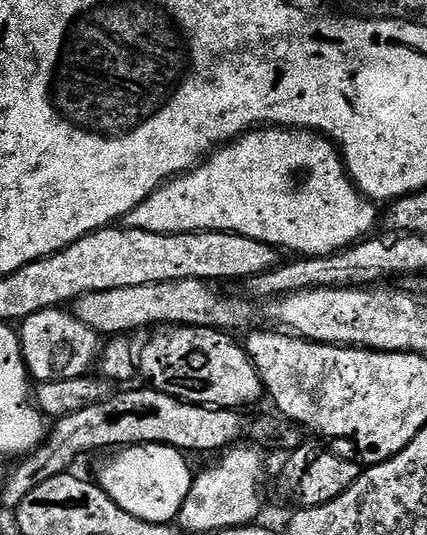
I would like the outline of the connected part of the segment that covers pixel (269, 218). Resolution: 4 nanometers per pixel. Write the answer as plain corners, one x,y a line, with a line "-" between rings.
261,127
259,129
251,130
242,134
241,137
234,141
229,141
227,145
221,145
205,160
203,163
196,166
195,169
189,169
186,173
181,173
180,176
172,178
171,181
164,182
159,189
156,189
148,196
142,203
138,203
138,207
134,207
134,211
130,211
122,218
123,228
137,229
138,231
154,231
155,233
198,233
207,231
210,233
237,233
238,235
246,235
250,239
258,239
262,243
275,247
277,250
289,249
289,254
299,255
300,257
325,257
328,253
338,253
341,249
346,249
350,245
355,245
357,241
369,236
377,228
376,225
376,209
377,206
373,204
369,198
363,196
359,189
352,183
352,178
348,176
347,169
344,168
344,161
340,158
340,150
336,148
335,144
329,138
313,133
311,129
289,129
287,127

